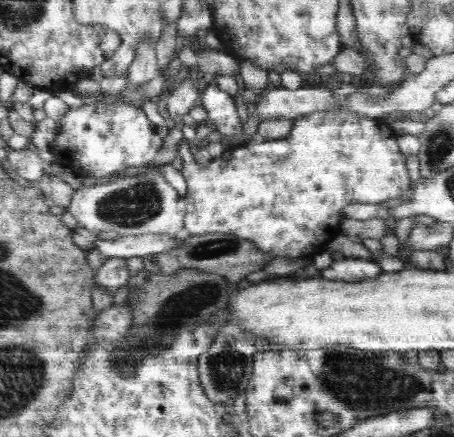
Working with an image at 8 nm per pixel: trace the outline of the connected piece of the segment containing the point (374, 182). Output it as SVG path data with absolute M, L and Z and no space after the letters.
M342 108L340 110L322 110L322 112L312 112L306 116L300 116L293 120L292 130L287 137L276 141L253 142L241 144L240 146L232 146L225 150L219 158L213 160L207 166L200 166L193 158L193 153L186 140L182 139L178 145L178 153L181 157L183 174L187 182L187 193L185 194L186 204L188 205L184 230L189 235L203 235L213 232L219 233L234 233L234 235L248 239L258 247L258 251L268 253L274 257L306 257L312 258L320 252L326 250L326 244L332 242L341 233L342 223L345 221L346 216L342 214L342 209L346 205L352 203L382 203L391 198L398 198L402 196L407 189L410 188L410 176L408 169L406 169L406 157L397 143L397 132L382 120L373 119L362 114L356 114L351 110Z

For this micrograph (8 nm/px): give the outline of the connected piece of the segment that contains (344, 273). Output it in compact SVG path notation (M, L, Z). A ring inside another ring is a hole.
M345 257L336 262L333 261L328 268L324 268L320 272L326 280L354 282L376 278L383 271L372 258Z

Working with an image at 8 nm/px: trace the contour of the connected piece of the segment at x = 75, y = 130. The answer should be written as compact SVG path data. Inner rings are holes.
M99 97L93 98L92 100L88 99L86 103L82 106L69 107L68 112L66 112L66 114L61 119L58 120L58 123L59 123L59 131L51 150L55 153L55 155L59 159L58 161L63 162L66 165L67 167L66 173L73 180L78 180L86 176L92 176L92 178L98 179L98 182L101 181L101 183L103 183L104 179L106 178L114 178L118 176L118 173L121 170L127 168L137 168L146 165L148 167L148 164L152 163L155 159L155 156L158 155L157 153L158 149L163 144L162 138L158 136L158 133L154 132L154 127L152 127L152 123L148 121L146 114L144 113L144 111L142 111L142 107L140 103L137 102L134 103L121 102L121 101L113 100L112 98L100 99Z

